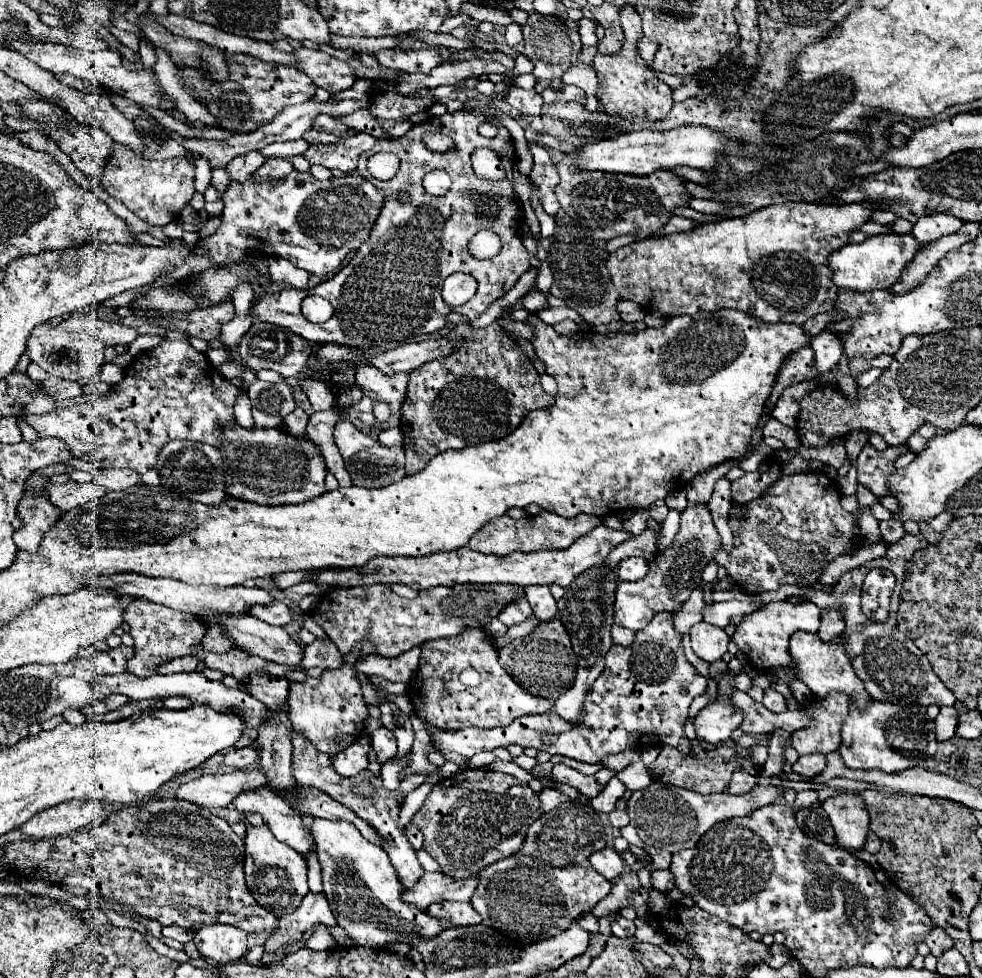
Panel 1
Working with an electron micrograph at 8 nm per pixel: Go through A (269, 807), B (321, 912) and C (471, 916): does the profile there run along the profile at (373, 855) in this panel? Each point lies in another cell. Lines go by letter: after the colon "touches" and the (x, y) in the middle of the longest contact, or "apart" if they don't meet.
A: touches (313, 840)
B: touches (329, 907)
C: touches (436, 918)

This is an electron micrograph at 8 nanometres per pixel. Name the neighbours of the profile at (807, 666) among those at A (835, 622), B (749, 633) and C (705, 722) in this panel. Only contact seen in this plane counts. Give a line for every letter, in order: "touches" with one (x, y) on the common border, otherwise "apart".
A: touches (828, 640)
B: touches (791, 636)
C: apart

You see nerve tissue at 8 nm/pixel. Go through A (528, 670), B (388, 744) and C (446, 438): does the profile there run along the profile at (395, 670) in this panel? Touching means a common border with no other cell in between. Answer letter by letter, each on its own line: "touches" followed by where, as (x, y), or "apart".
A: apart
B: apart
C: apart

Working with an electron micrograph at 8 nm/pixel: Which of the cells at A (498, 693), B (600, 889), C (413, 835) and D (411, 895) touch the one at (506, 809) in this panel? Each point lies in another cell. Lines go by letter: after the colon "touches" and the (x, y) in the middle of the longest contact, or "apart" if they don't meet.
A: apart
B: touches (499, 859)
C: touches (419, 831)
D: touches (456, 879)

